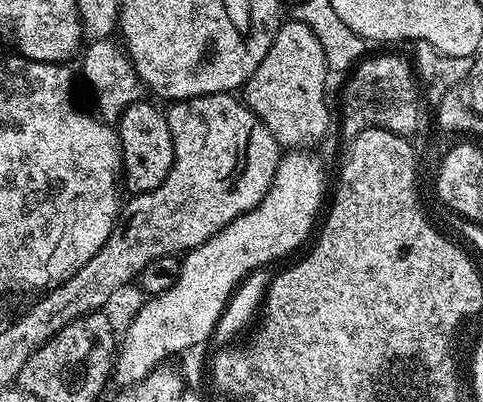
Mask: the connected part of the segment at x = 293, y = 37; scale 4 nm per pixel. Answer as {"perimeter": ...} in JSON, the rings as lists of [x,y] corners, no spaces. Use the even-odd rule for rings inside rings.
{"perimeter":[[[290,18],[276,30],[264,62],[256,66],[244,85],[244,103],[276,138],[279,149],[298,150],[326,136],[330,128],[330,108],[326,105],[328,69],[320,42],[304,22]]]}

